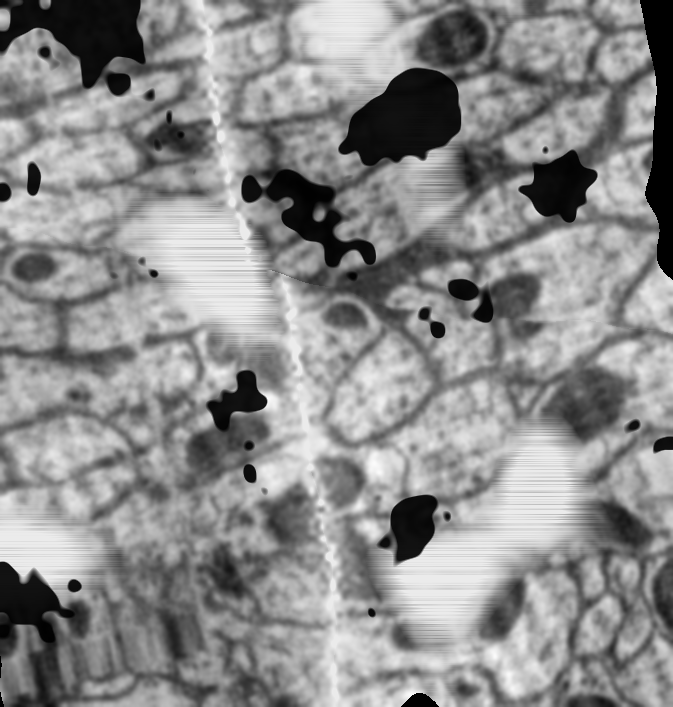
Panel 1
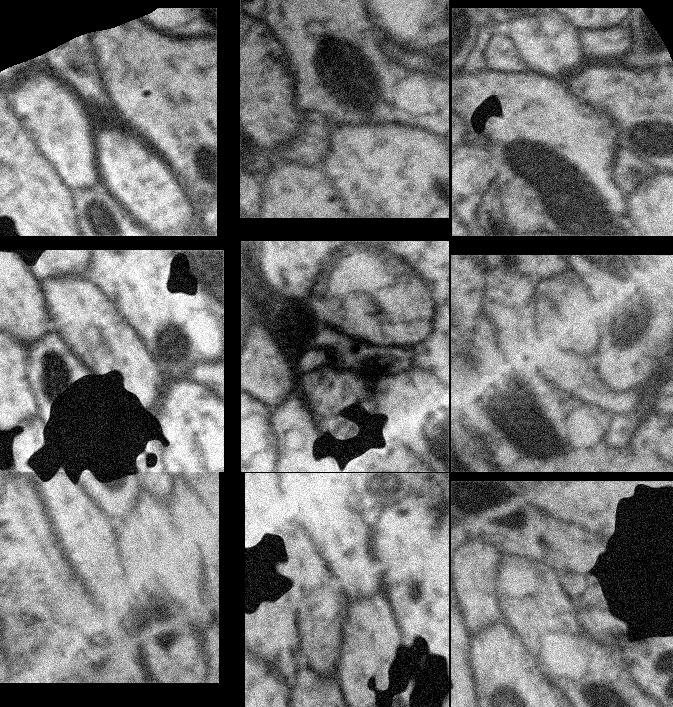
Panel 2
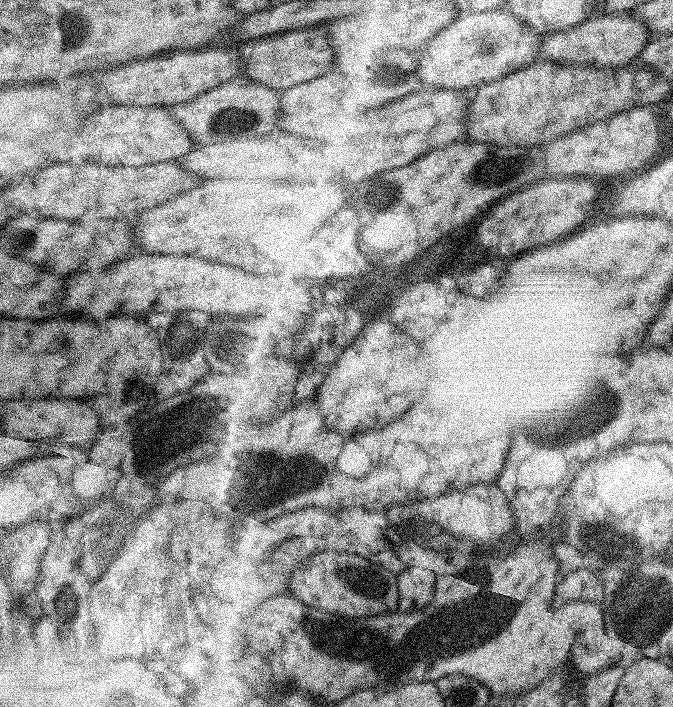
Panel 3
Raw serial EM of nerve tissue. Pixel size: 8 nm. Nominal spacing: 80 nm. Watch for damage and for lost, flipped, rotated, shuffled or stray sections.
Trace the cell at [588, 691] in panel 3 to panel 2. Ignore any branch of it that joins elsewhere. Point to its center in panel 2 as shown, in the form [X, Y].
[613, 43]

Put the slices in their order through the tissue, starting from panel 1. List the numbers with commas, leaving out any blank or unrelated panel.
1, 3, 2

